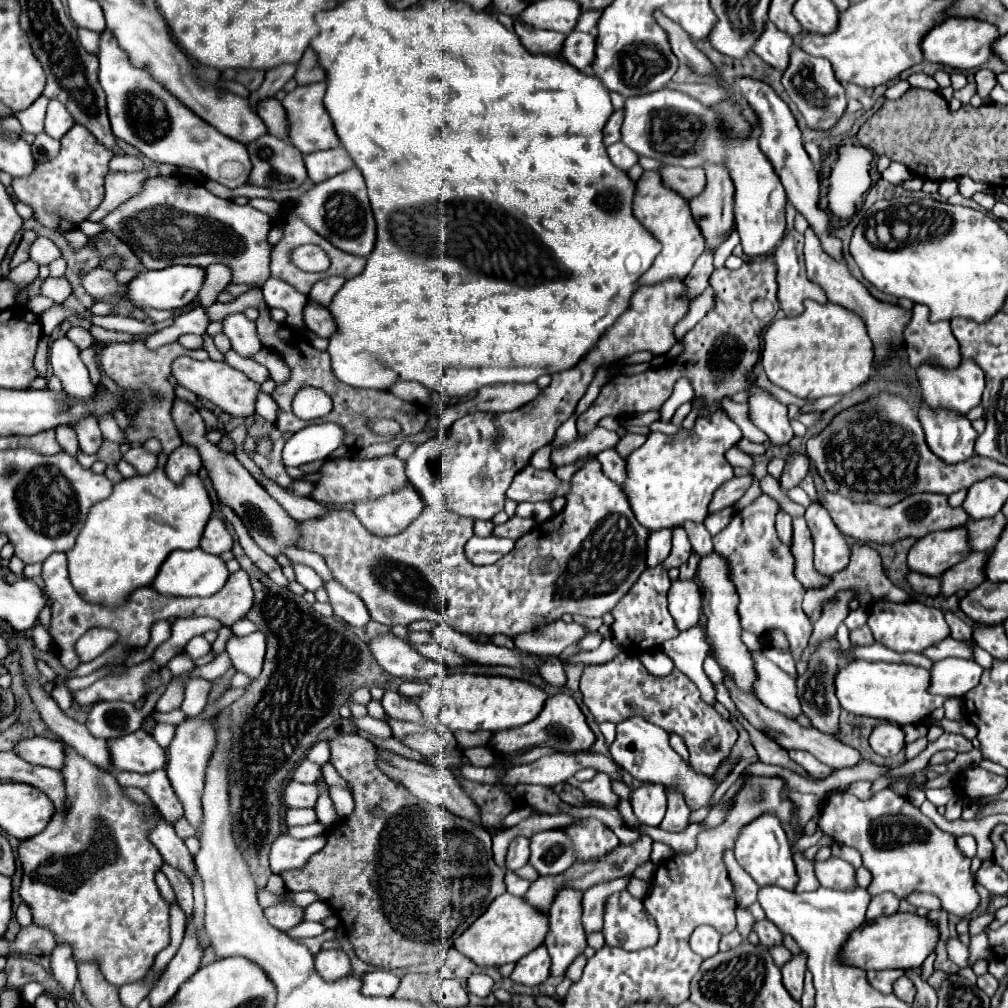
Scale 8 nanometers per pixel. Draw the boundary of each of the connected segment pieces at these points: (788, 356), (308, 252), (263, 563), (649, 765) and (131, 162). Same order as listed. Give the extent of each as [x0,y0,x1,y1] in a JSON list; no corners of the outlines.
[[760,302,874,400],[292,246,330,272],[220,502,278,572],[610,716,716,810],[110,156,144,172]]

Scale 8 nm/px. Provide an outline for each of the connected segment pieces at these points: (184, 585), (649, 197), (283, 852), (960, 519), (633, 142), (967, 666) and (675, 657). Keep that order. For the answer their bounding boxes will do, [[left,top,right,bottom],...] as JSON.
[[152,548,228,596],[632,172,704,286],[270,834,326,874],[812,472,968,546],[622,90,786,258],[928,658,984,696],[660,624,716,704]]

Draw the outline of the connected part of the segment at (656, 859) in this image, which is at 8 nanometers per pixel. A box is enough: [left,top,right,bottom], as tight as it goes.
[650,841,673,864]

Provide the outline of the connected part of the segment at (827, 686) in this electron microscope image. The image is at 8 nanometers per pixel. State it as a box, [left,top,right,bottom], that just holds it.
[798,638,840,736]

